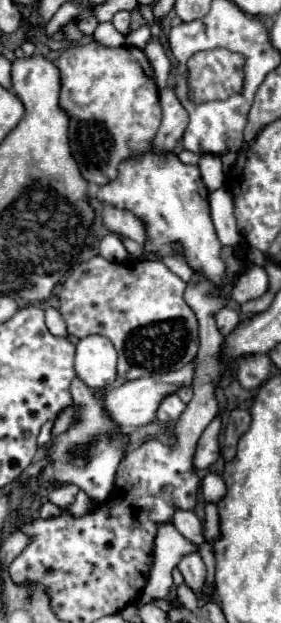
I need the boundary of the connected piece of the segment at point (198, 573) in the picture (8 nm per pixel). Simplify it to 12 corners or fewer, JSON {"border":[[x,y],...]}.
{"border":[[199,554],[179,562],[185,584],[201,600],[205,586],[205,564]]}

